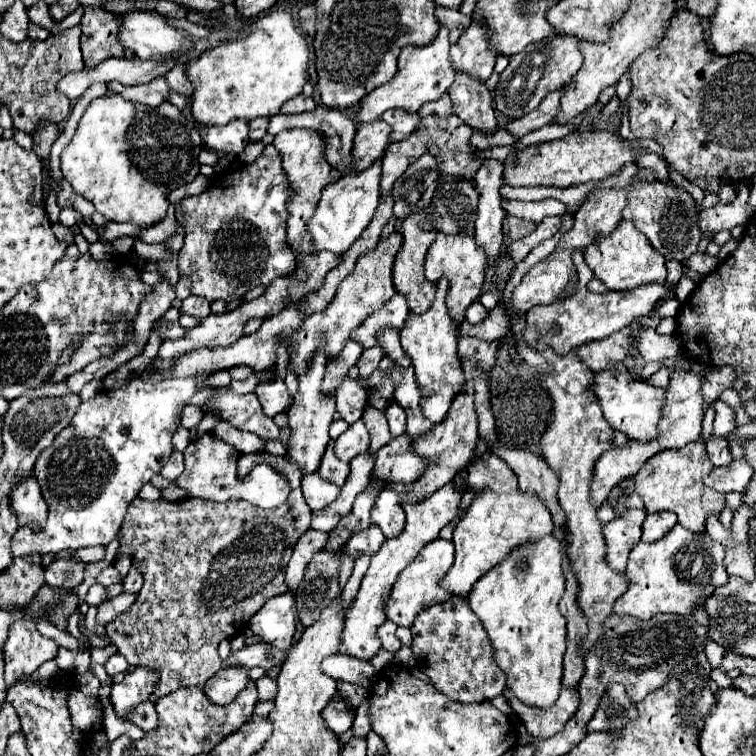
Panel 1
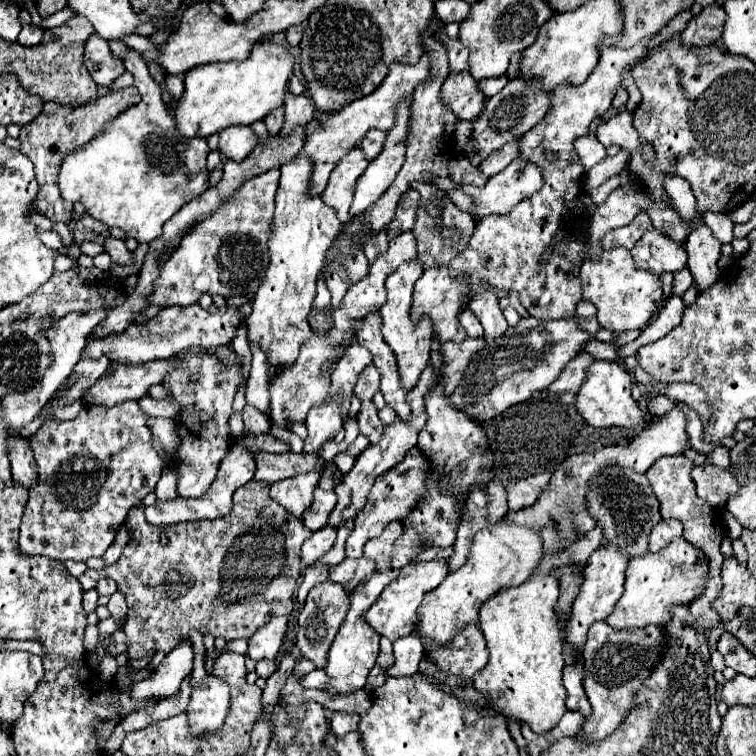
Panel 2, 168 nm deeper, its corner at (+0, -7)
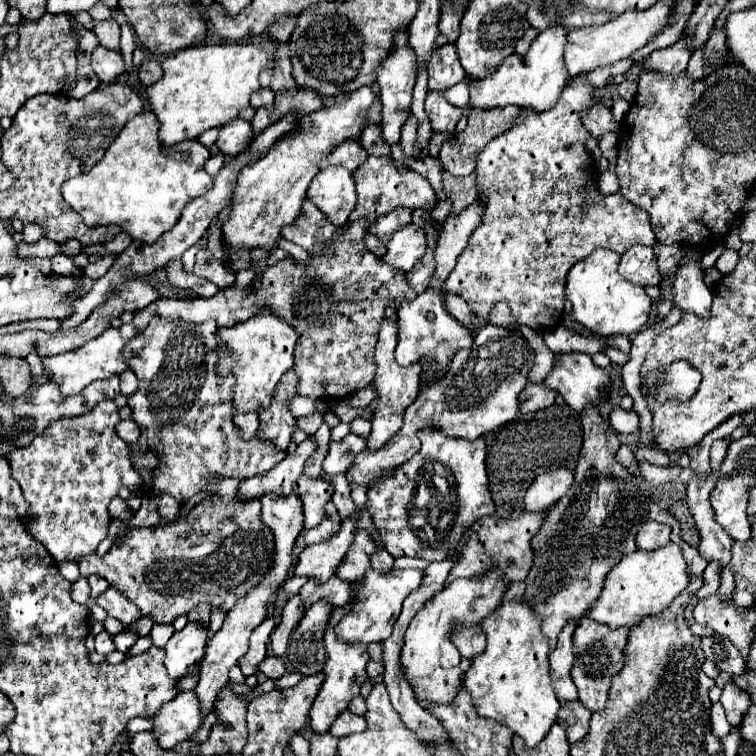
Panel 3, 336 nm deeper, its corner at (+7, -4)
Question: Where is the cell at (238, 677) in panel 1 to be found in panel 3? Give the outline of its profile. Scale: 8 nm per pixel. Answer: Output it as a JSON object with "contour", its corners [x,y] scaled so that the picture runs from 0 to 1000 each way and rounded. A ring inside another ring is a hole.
{"contour":[[[257,911],[235,917],[228,927],[214,933],[204,948],[204,970],[212,988],[222,991],[238,980],[251,978],[270,954],[265,925]]]}

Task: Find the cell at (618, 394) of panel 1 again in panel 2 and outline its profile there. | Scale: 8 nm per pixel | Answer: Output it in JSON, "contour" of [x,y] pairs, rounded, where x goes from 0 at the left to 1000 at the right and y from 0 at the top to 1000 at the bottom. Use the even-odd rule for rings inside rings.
{"contour":[[[787,476],[779,484],[774,508],[766,513],[761,524],[761,540],[787,566],[808,566],[808,563],[837,566],[851,556],[851,542],[835,526],[835,495],[816,479]]]}

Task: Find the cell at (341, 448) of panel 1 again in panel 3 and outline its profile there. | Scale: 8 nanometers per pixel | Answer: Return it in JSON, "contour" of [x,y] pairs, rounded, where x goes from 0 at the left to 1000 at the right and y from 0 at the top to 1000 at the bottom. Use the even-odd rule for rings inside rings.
{"contour":[[[463,573],[463,575],[458,575],[452,583],[439,583],[437,586],[437,597],[434,597],[434,602],[431,602],[431,607],[429,607],[429,623],[431,626],[439,626],[439,628],[444,628],[444,626],[458,626],[458,620],[466,615],[466,610],[468,610],[468,604],[476,599],[476,597],[481,597],[481,591],[484,591],[484,583],[479,581],[479,578],[474,578],[474,575],[468,575],[468,573]]]}

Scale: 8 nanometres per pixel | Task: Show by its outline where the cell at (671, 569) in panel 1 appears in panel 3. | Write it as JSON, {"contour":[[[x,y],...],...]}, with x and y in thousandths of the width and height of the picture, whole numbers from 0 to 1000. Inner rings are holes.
{"contour":[[[886,716],[884,721],[865,729],[839,729],[823,737],[823,742],[804,758],[796,779],[796,790],[791,790],[778,816],[804,827],[807,832],[815,832],[823,827],[839,829],[852,816],[876,811],[910,771],[913,771],[910,745],[902,734],[899,721]]]}

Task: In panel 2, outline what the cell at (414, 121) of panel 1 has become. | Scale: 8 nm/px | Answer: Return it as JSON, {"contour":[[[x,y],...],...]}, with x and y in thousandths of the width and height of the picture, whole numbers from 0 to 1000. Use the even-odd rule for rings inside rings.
{"contour":[[[491,172],[485,175],[485,180],[478,185],[478,198],[483,201],[483,212],[496,212],[499,204],[507,196],[507,185],[509,185],[509,175],[504,172]]]}

